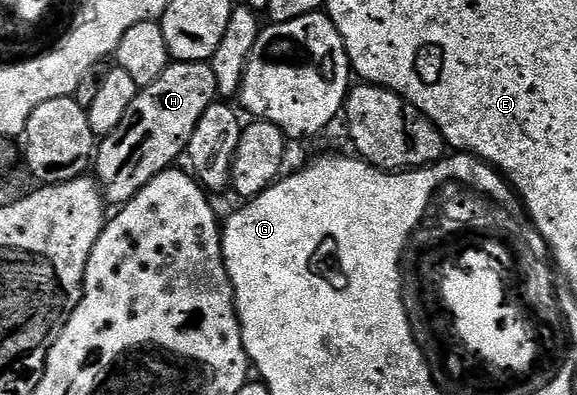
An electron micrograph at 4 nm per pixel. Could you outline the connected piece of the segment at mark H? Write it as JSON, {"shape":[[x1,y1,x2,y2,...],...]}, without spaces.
{"shape":[[173,62,163,70,163,74,151,86,138,91,135,102,127,106,127,114,123,114,123,122,111,130,111,134,100,137,95,148,95,179,103,193,106,205,123,206,133,200,147,182,151,182,161,172,172,169,177,159,191,142,191,134,195,134,195,126,199,118,203,118,203,110,207,110,218,99,215,86,215,70,209,62]]}

